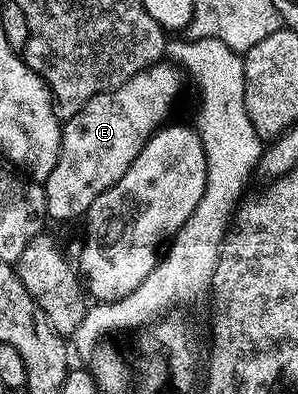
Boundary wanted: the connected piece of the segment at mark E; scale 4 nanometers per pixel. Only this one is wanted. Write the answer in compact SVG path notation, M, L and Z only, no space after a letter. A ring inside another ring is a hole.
M170 62L152 64L111 92L96 94L62 124L58 161L44 181L46 214L51 221L85 217L92 202L124 178L128 166L136 162L136 154L140 154L151 136L171 119L170 107L182 92L183 73L177 71Z

